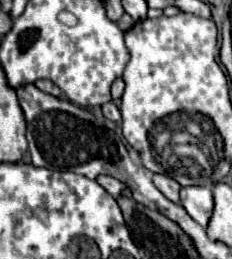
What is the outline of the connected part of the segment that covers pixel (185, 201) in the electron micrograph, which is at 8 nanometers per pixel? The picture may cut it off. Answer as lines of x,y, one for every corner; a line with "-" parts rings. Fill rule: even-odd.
186,186
180,190
180,204
182,208
202,226
208,226
212,216
212,190
208,186

